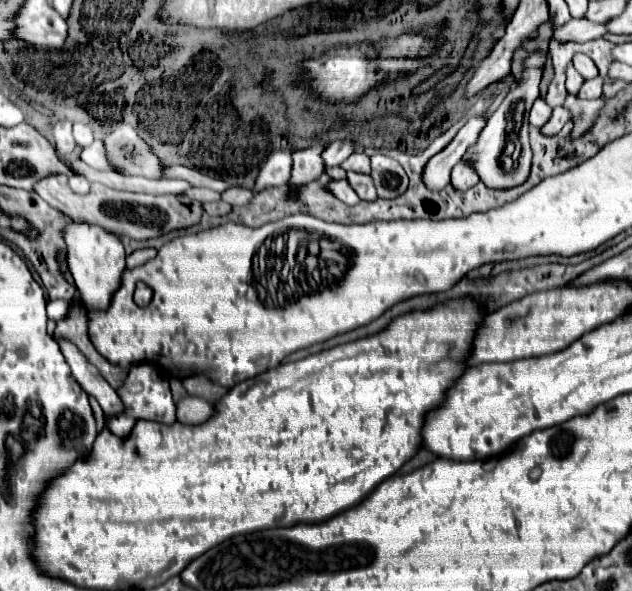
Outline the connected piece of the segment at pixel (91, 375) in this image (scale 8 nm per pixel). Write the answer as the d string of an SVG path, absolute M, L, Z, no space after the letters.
M66 340L60 342L60 350L62 350L66 362L68 362L70 368L72 368L72 376L76 378L76 382L84 388L86 394L90 394L90 396L94 396L94 398L98 400L98 404L102 410L104 410L104 414L106 414L106 416L120 414L120 412L124 410L124 406L122 406L120 398L118 398L116 390L114 390L114 388L102 378L102 374L82 356L82 352L80 352L74 344L70 344L70 342L66 342Z

